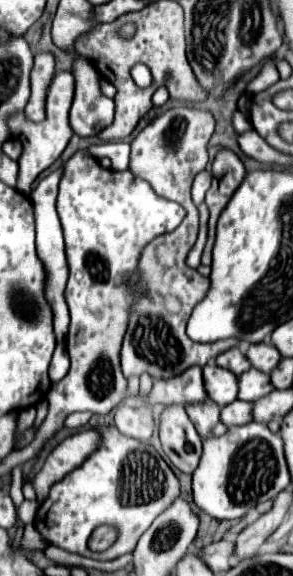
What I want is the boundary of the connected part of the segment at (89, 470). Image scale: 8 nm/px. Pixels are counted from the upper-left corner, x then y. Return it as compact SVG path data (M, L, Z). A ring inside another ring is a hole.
M95 426L95 430L99 430L101 436L99 448L93 450L79 468L75 468L73 472L69 472L65 478L61 478L51 486L47 500L37 510L35 528L45 538L47 544L95 560L115 560L123 554L133 552L137 540L151 526L155 516L159 516L159 512L163 512L163 508L167 508L167 504L171 504L171 500L179 496L179 480L151 444L143 444L123 436L115 426ZM103 524L113 526L117 530L117 540L103 552L91 552L87 546L89 536L95 528Z

